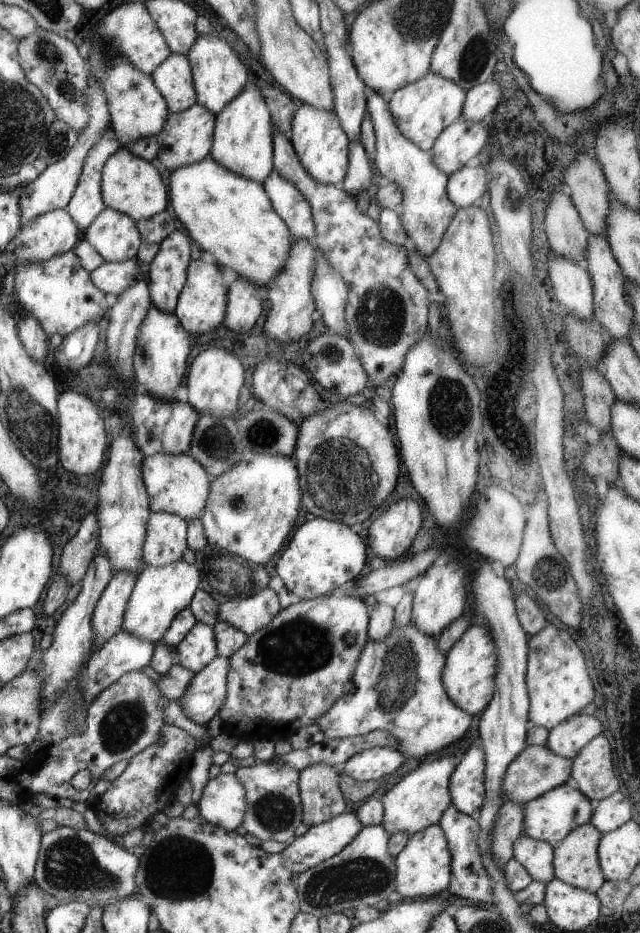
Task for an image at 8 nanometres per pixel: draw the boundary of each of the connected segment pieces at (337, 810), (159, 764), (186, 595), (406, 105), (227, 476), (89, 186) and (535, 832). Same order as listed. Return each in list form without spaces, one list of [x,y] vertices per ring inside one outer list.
[[[315,763],[298,772],[302,822],[316,825],[345,812],[345,800],[338,785],[340,769]]]
[[[166,723],[161,725],[158,740],[134,754],[123,772],[92,803],[103,833],[109,837],[122,837],[138,826],[146,826],[155,814],[163,812],[177,797],[180,782],[191,773],[192,754],[197,744],[182,729]]]
[[[179,560],[160,567],[146,565],[137,575],[123,613],[120,630],[135,635],[135,638],[157,644],[162,640],[163,633],[169,628],[175,615],[188,606],[199,584],[199,572],[194,565]]]
[[[429,71],[423,78],[389,94],[386,103],[397,130],[415,146],[428,151],[439,133],[460,116],[465,95],[454,82]]]
[[[243,452],[243,456],[209,483],[201,521],[205,540],[227,550],[240,561],[265,565],[294,528],[302,513],[301,489],[296,460],[293,455],[282,457],[265,453]]]
[[[108,126],[99,140],[89,149],[83,161],[77,184],[64,208],[77,228],[84,230],[106,206],[100,193],[100,172],[106,158],[120,146],[113,129]]]
[[[565,783],[558,784],[522,806],[522,834],[525,837],[548,842],[554,847],[576,826],[589,822],[594,806],[594,802],[579,789],[571,788]]]

